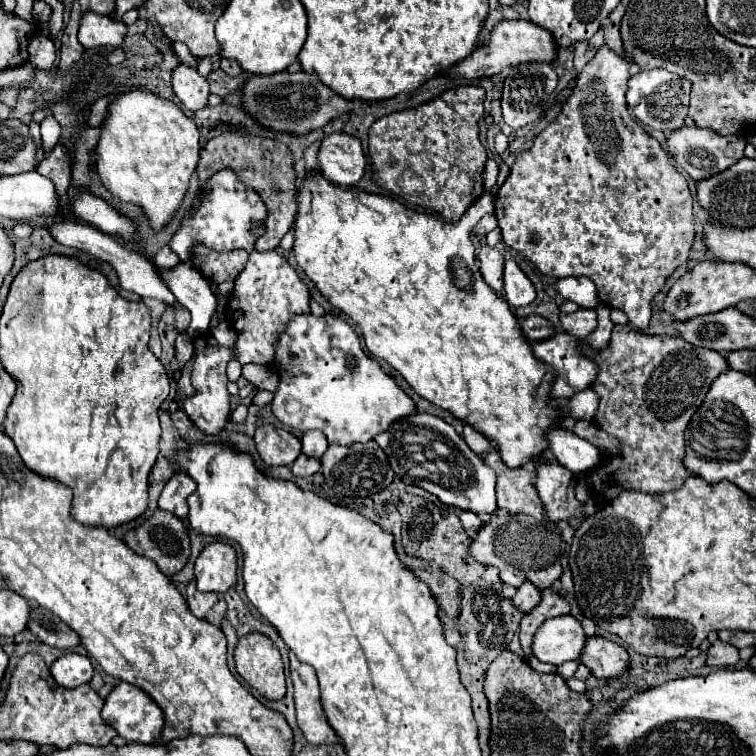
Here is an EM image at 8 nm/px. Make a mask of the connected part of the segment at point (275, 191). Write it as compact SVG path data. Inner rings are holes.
M226 131L214 139L208 141L208 145L202 149L200 161L198 161L198 177L200 185L208 187L210 177L220 169L232 169L238 173L240 181L246 185L252 185L262 201L268 207L268 219L266 219L266 233L260 239L260 251L270 251L280 245L280 239L288 233L290 225L294 223L296 215L296 191L298 191L298 177L294 169L292 155L284 143L278 143L272 139L254 137L244 131Z

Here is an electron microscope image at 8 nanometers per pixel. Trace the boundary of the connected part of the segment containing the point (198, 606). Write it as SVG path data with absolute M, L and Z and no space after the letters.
M190 581L188 587L186 587L186 601L188 601L188 607L190 611L196 615L196 617L204 617L206 611L218 601L218 595L216 593L200 593L196 589L196 581Z

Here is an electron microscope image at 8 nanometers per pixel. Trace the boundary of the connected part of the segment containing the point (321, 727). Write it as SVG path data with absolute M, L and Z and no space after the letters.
M290 651L290 677L294 683L298 727L302 729L306 739L314 745L340 743L340 739L336 737L336 731L328 725L328 719L324 717L316 671L310 665L302 663L292 651Z

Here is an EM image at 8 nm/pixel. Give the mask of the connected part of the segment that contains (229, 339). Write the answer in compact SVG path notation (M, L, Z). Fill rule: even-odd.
M218 323L216 327L210 329L210 333L214 335L214 339L220 343L220 345L226 345L226 347L232 347L234 341L236 341L236 331L232 329L232 325L228 323Z

